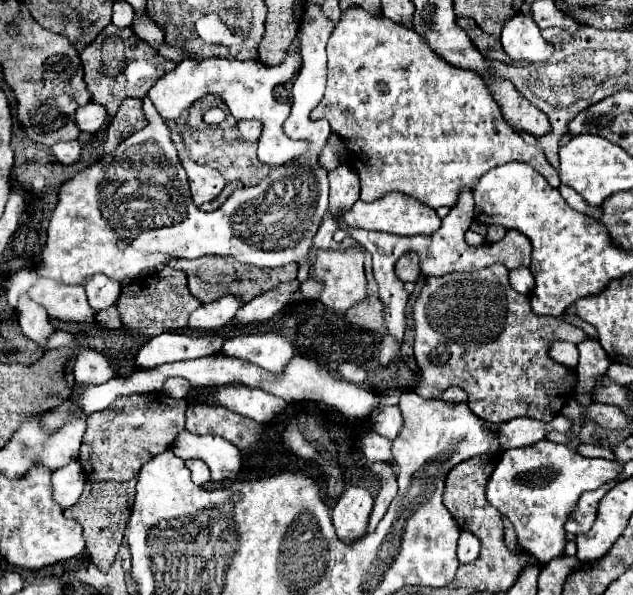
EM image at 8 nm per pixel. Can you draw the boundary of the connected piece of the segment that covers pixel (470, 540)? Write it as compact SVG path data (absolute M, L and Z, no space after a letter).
M462 532L460 540L458 540L458 560L460 560L460 564L470 564L472 560L478 558L478 552L480 552L480 540L470 532Z

